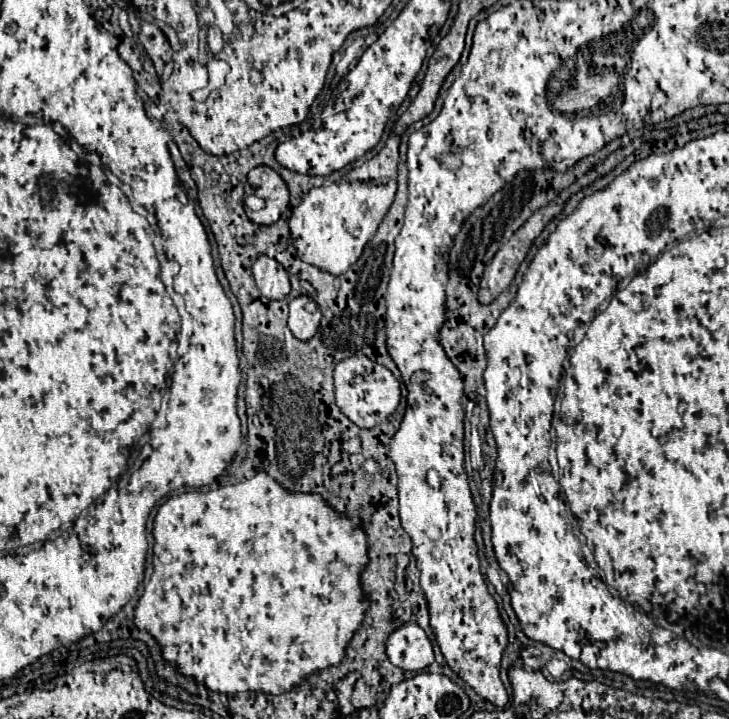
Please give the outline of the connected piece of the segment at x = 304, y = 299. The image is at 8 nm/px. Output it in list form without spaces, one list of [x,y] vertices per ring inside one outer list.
[[[297,296],[289,302],[289,328],[295,338],[309,340],[321,322],[319,306],[309,296]]]

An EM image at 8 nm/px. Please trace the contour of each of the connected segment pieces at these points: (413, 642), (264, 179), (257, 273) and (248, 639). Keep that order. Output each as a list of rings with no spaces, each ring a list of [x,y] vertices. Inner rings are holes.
[[[409,622],[395,630],[387,640],[387,656],[389,660],[409,672],[425,670],[435,662],[433,646],[429,636],[417,624]]]
[[[257,166],[249,172],[247,194],[255,194],[265,200],[265,208],[259,212],[247,212],[249,220],[255,224],[273,224],[289,206],[289,190],[283,178],[269,166]],[[253,184],[261,184],[259,190],[253,190]]]
[[[261,254],[255,260],[253,276],[255,276],[257,288],[271,300],[281,300],[291,290],[287,270],[275,258],[269,258],[265,254]]]
[[[259,472],[245,482],[237,482],[217,490],[183,492],[169,498],[157,510],[153,538],[153,574],[135,606],[135,626],[149,632],[157,640],[157,644],[163,648],[163,660],[167,660],[167,664],[175,664],[179,672],[183,672],[183,676],[195,678],[209,690],[227,692],[231,696],[239,694],[241,690],[259,690],[275,696],[291,692],[313,672],[325,670],[329,666],[339,666],[343,662],[345,650],[353,640],[355,632],[359,632],[365,612],[369,610],[369,598],[365,596],[361,586],[361,574],[369,564],[369,542],[361,518],[349,518],[343,512],[337,512],[319,494],[287,492],[277,480],[271,480],[267,472]]]

